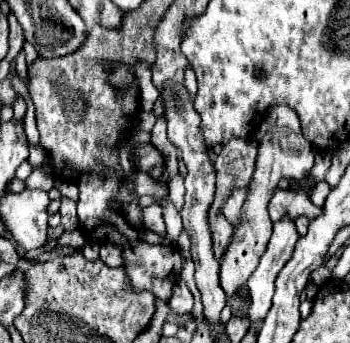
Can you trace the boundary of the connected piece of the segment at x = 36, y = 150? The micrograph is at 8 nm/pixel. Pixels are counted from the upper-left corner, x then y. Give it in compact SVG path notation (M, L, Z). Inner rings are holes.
M27 143L29 145L29 157L27 157L27 161L29 161L29 165L35 169L35 167L41 167L43 163L45 163L45 159L47 159L47 155L43 153L43 147L41 145L31 145L31 143Z

